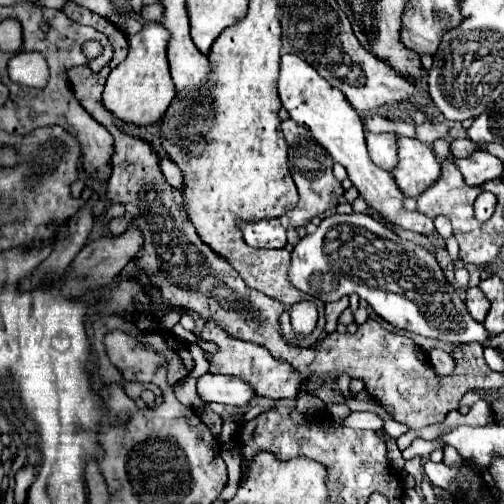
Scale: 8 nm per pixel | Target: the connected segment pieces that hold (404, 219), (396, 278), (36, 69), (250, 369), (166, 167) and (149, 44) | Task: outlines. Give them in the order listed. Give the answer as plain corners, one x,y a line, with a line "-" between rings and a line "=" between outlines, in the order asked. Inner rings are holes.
282,54
278,94
280,94
282,106
288,110
290,118
296,124
304,126
312,134
312,138
332,156
334,162
338,162
346,168
348,178
352,180
352,184
360,192
360,196
366,200
370,210
374,210
382,220
386,220
398,228
412,230
412,232
418,232
424,236
430,236
434,232
434,222
428,216
424,216
420,212
410,212
402,206
404,192
398,188
394,176
372,164
372,160
366,152
366,142
364,142
364,122
354,112
354,108
350,108
346,96
340,90
332,88
310,64
306,64
298,56
=
352,212
324,218
314,234
304,236
294,246
288,278
296,288
322,302
336,302
344,294
358,294
382,320
426,338
454,344
478,342
484,346
490,336
480,322
470,318
462,294
446,282
436,258
422,246
402,240
368,214
-
336,232
340,232
338,238
334,236
-
316,276
328,278
320,278
316,286
310,286
310,280
316,280
=
20,52
8,62
8,76
12,82
22,86
42,86
44,84
44,60
34,58
32,52
=
208,320
200,332
202,340
212,340
218,344
218,352
212,354
210,360
210,372
213,374
232,374
238,376
242,380
248,380
248,384
252,384
252,388
256,388
256,394
266,396
266,398
296,398
300,392
300,386
306,382
304,378
300,378
300,372
294,370
290,366
290,362
278,360
274,358
268,348
254,344
254,342
246,342
246,340
238,340
234,336
230,336
226,330
222,330
218,326
218,322
=
162,158
160,160
160,168
164,172
164,178
170,186
174,188
182,188
184,186
184,176
182,176
182,170
176,168
176,164
172,164
170,158
=
144,22
142,30
134,36
128,36
130,52
124,62
114,68
106,80
104,88
104,106
120,120
134,122
140,126
154,124
162,118
172,98
176,96
174,84
168,70
166,46
170,40
170,32
160,22

